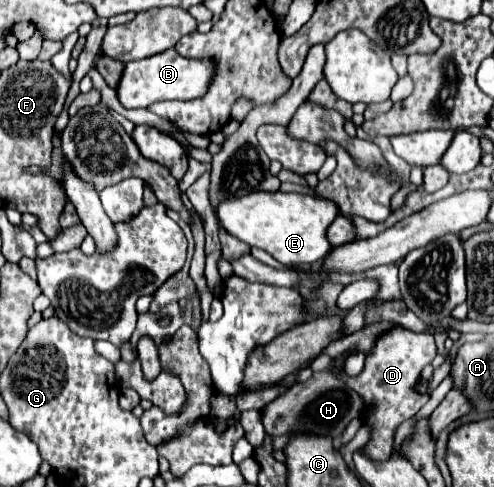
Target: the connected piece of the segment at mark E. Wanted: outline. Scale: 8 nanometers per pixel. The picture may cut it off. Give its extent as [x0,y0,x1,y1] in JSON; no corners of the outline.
[217,192,337,266]

